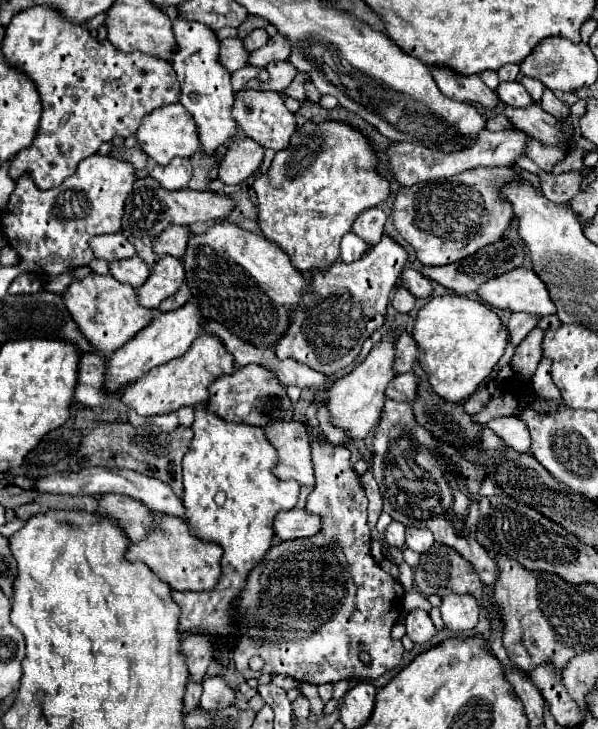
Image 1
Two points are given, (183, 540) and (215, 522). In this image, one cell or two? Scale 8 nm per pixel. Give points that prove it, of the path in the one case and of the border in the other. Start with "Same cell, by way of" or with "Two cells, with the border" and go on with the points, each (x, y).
Two cells, with the border (217, 584), (222, 574), (220, 563), (222, 563), (224, 550), (220, 544), (210, 540), (203, 540), (201, 537), (194, 535), (187, 521)

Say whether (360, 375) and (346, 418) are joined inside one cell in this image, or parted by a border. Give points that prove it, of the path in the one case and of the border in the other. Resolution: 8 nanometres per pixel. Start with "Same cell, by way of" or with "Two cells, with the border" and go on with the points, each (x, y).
Same cell, by way of (356, 395)

